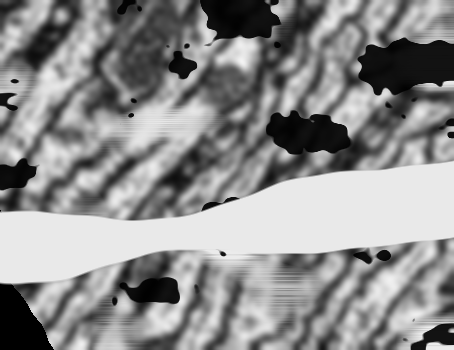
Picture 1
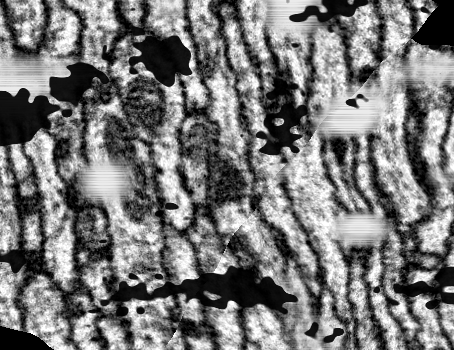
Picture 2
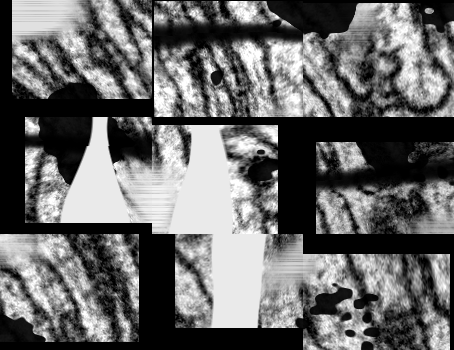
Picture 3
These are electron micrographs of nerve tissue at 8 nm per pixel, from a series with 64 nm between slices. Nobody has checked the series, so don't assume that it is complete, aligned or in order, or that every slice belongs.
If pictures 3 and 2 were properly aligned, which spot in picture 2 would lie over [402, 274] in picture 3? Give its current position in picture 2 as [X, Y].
[74, 260]

